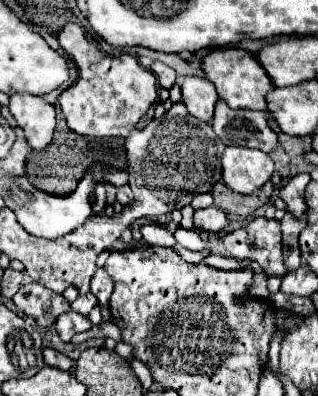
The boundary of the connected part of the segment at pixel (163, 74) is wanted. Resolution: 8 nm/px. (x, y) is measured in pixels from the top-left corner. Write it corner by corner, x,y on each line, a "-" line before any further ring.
154,62
150,70
156,74
160,88
172,88
172,86
174,86
176,72
174,72
170,66
166,66
166,64
162,64
162,62

